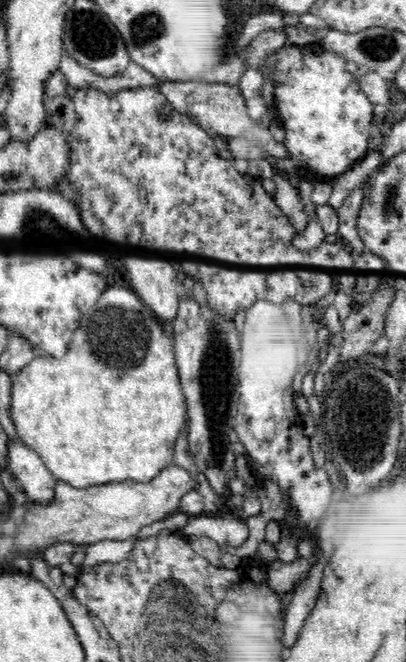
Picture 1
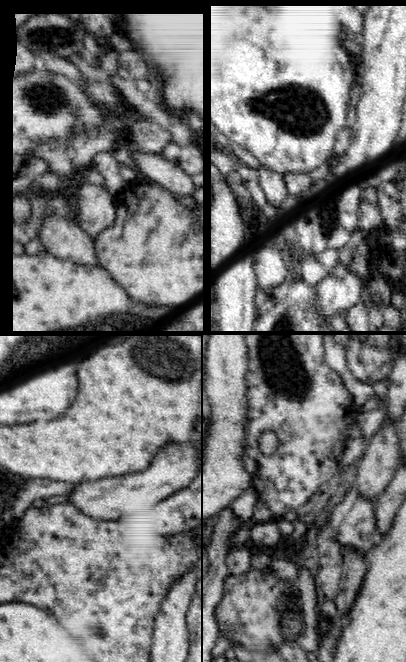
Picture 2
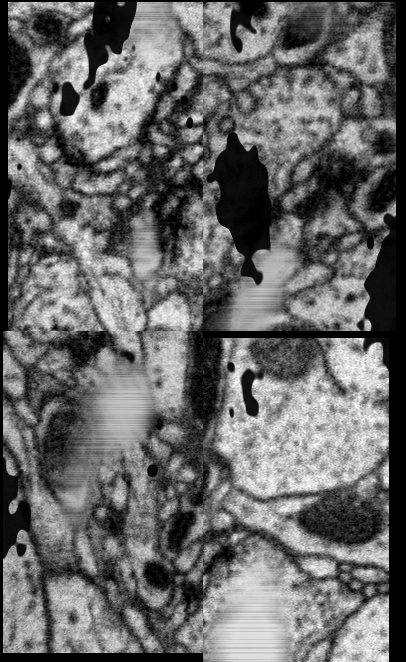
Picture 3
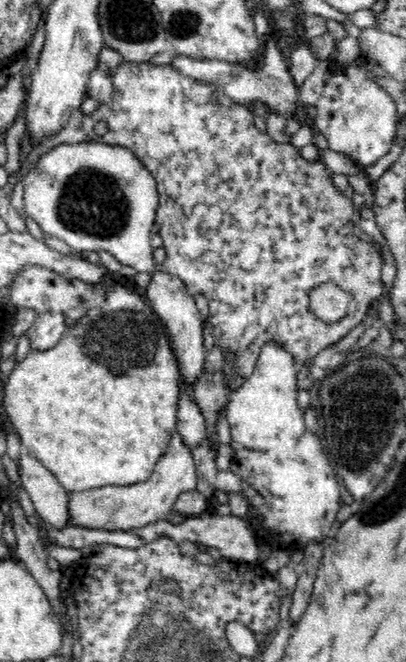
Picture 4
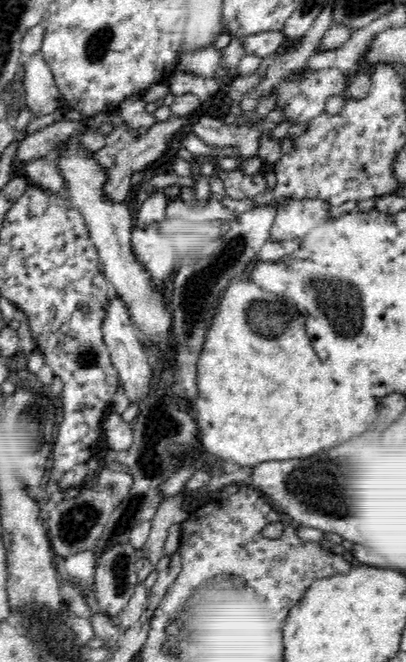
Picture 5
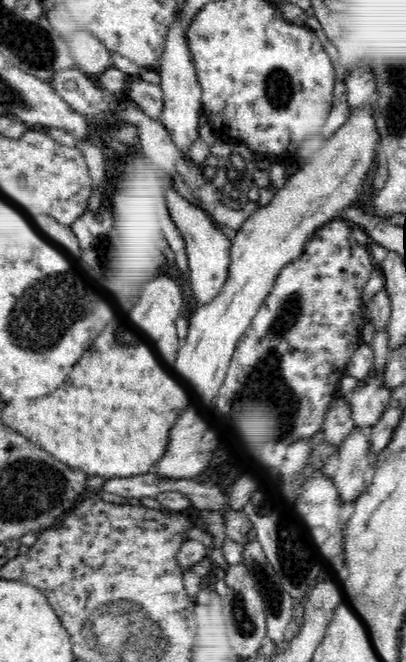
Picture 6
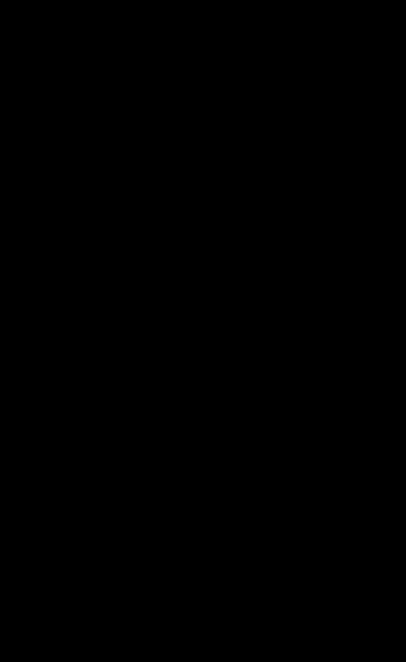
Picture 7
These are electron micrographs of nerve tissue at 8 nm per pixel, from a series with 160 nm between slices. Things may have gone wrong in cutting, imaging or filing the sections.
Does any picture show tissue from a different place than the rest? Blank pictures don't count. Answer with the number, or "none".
none

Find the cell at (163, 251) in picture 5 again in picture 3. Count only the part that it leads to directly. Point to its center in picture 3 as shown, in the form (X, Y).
(164, 336)

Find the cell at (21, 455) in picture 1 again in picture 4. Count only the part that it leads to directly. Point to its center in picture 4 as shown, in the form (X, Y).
(51, 499)

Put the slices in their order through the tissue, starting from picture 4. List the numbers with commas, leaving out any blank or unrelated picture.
4, 1, 3, 5, 6, 2

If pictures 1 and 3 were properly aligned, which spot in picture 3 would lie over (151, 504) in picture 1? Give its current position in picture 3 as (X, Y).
(256, 521)

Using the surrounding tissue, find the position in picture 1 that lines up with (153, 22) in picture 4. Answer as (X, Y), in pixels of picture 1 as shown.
(119, 44)

